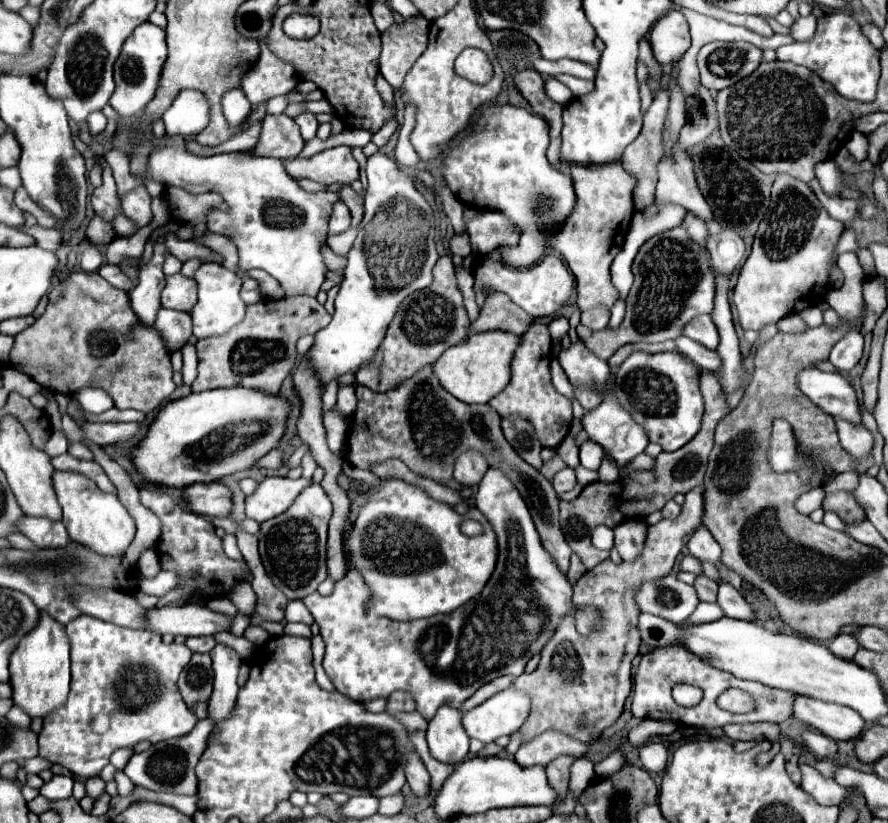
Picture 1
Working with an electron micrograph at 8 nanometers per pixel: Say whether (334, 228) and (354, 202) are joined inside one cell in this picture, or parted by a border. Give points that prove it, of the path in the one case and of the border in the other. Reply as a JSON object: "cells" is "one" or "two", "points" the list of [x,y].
{"cells":"two","points":[[340,199],[347,205],[347,208],[349,208],[350,210],[352,218],[350,226]]}

